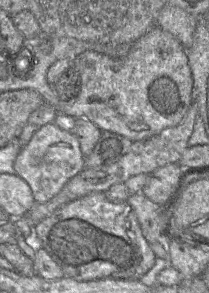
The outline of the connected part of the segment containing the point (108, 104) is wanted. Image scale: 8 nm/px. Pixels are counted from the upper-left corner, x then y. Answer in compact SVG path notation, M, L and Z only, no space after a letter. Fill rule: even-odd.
M154 26L123 58L111 58L88 50L73 59L81 87L75 99L59 101L57 113L85 118L101 131L110 131L132 142L148 139L163 129L178 125L191 103L193 77L186 50L169 32Z

